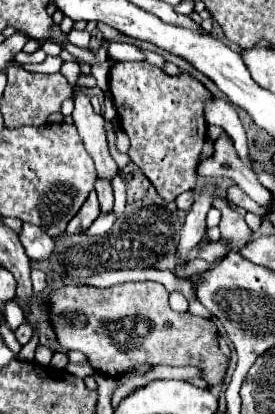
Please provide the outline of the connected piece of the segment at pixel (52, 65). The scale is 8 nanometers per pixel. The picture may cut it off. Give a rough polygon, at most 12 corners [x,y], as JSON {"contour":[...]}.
{"contour":[[47,56],[40,64],[23,64],[29,72],[59,72],[60,57]]}

